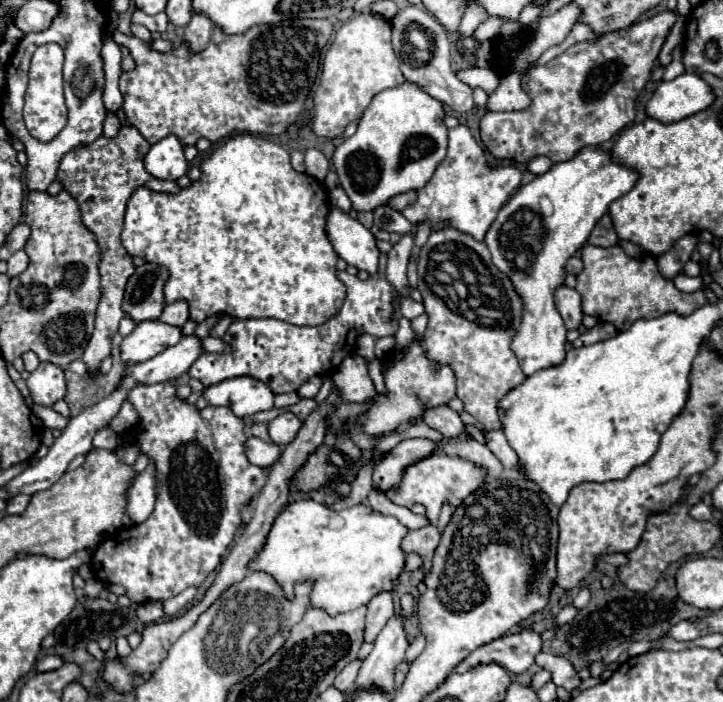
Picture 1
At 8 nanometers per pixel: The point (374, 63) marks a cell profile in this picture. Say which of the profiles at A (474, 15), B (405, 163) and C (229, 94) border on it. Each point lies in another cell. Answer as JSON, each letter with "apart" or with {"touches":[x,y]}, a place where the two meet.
{"A":"apart","B":{"touches":[377,93]},"C":{"touches":[321,61]}}

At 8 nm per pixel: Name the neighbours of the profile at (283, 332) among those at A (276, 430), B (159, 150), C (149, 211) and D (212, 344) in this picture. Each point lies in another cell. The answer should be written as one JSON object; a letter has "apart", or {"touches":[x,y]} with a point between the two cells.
{"A":"apart","B":"apart","C":{"touches":[303,325]},"D":{"touches":[221,352]}}

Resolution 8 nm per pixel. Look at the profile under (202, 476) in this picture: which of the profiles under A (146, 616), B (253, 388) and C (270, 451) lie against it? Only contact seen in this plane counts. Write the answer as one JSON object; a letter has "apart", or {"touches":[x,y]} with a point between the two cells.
{"A":{"touches":[148,601]},"B":{"touches":[228,408]},"C":{"touches":[247,457]}}

